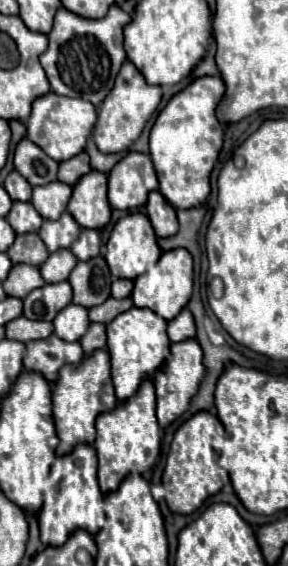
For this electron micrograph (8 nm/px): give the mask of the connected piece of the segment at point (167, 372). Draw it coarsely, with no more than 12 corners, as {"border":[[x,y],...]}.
{"border":[[196,339],[170,345],[154,379],[158,423],[180,417],[204,377]]}

